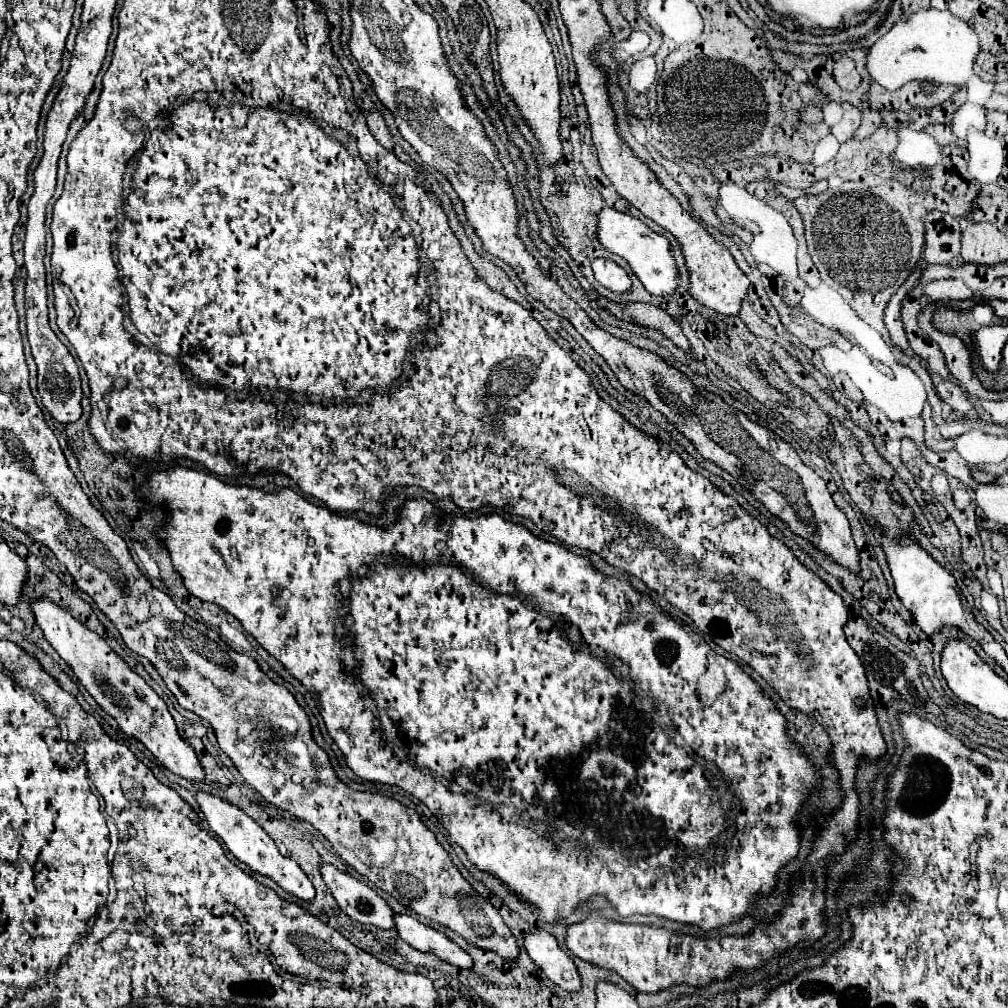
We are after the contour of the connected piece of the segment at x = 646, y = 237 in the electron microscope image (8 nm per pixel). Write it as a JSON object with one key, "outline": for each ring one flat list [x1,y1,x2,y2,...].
{"outline":[[603,208,599,212,599,242,611,250,613,254,625,258,631,266,631,270,635,272,635,276,643,282,645,290,653,296,675,296,675,290,679,286,679,268,671,250,671,244,665,236,653,232,647,224,643,224,641,220,625,214,625,212,617,212,613,208]]}

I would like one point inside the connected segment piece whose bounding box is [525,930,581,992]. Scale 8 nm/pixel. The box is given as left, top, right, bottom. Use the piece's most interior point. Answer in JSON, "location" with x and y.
{"location":[558,966]}

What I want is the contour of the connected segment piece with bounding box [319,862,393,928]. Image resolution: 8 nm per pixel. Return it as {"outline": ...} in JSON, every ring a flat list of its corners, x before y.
{"outline":[[321,862,321,876,337,900,339,908,359,924,393,928,393,912,387,902,361,880,339,872,333,864]]}

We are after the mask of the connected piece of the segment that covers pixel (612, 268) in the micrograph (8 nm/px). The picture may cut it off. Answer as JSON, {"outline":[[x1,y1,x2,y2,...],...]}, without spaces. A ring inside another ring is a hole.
{"outline":[[595,258,593,272,595,272,595,280,601,286,605,286,617,294,627,292,631,288,631,280,629,280,627,272,617,262,613,262,609,258]]}

